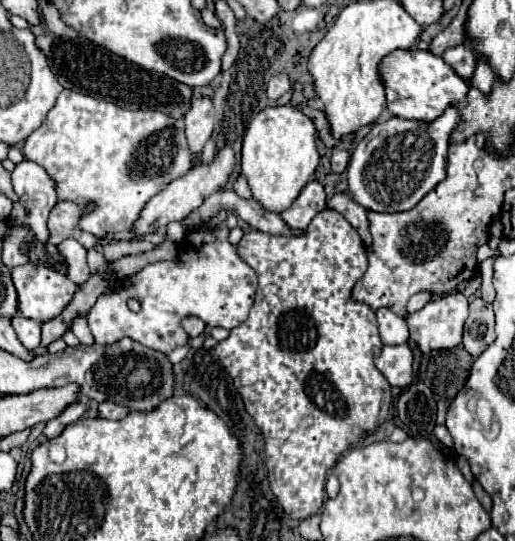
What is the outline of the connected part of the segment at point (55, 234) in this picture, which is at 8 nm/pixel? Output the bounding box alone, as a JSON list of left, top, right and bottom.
[44,202,98,266]

